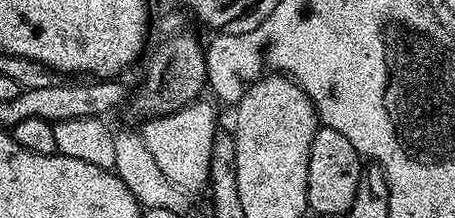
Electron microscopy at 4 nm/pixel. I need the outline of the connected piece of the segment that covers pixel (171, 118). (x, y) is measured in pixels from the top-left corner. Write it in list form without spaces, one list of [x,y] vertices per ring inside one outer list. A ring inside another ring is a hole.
[[[197,99],[177,113],[165,113],[162,117],[150,117],[143,122],[142,133],[150,159],[158,162],[158,168],[166,174],[166,179],[189,195],[196,195],[200,188],[208,185],[210,171],[210,151],[218,132],[216,113],[204,102]]]

